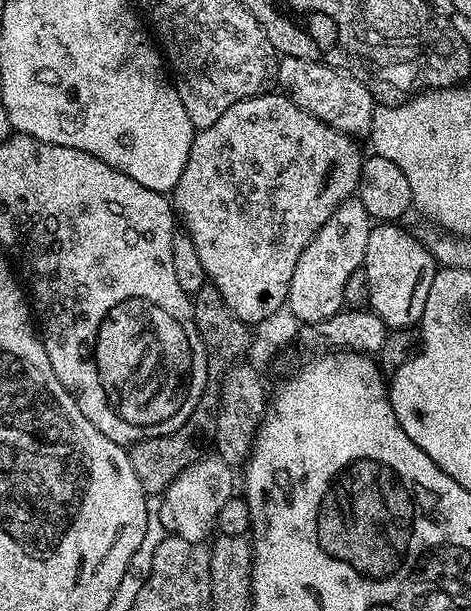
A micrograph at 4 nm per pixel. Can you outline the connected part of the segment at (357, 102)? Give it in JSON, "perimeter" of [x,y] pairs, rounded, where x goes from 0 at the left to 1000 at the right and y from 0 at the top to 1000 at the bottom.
{"perimeter":[[[611,90],[592,97],[588,136],[599,154],[611,157],[648,185],[673,191],[724,219],[764,224],[762,221],[777,223],[786,216],[788,193],[800,173],[798,164],[788,164],[792,151],[786,142],[722,111]]]}

